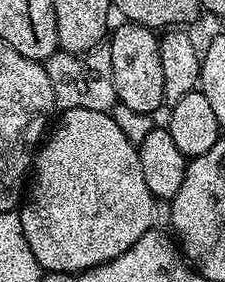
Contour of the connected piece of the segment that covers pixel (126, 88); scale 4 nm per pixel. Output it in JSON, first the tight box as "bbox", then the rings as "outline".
{"bbox":[109,25,165,114],"outline":[[[143,25],[114,26],[109,37],[112,51],[113,83],[118,104],[132,108],[133,111],[158,114],[159,108],[164,108],[165,74],[161,71],[161,51],[159,37]]]}

